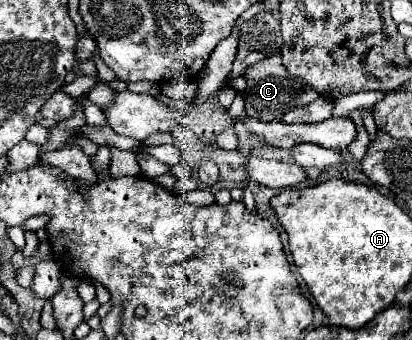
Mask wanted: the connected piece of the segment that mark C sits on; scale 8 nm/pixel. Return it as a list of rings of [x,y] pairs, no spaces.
[[[269,56],[267,60],[261,60],[259,64],[253,64],[245,72],[247,88],[245,88],[245,112],[249,116],[255,116],[259,120],[281,120],[285,112],[311,104],[313,100],[319,98],[319,92],[313,92],[305,80],[297,80],[297,76],[289,76],[287,68],[281,62],[281,56]]]

